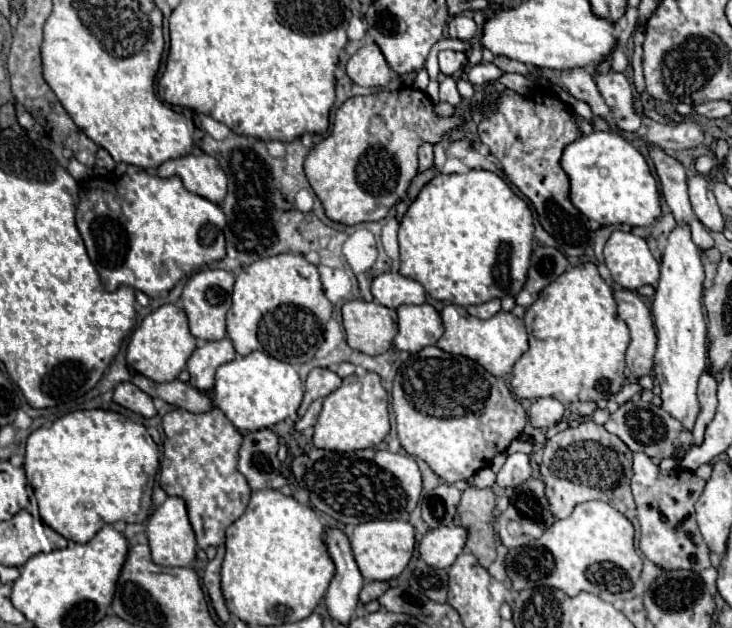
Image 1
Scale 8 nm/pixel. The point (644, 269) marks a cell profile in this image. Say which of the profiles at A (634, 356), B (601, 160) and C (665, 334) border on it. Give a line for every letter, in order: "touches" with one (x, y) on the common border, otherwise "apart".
A: touches (629, 289)
B: touches (623, 227)
C: touches (659, 273)

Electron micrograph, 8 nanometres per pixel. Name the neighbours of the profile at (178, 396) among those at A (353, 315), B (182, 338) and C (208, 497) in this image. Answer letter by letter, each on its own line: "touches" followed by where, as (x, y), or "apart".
A: apart
B: touches (154, 380)
C: touches (190, 410)

